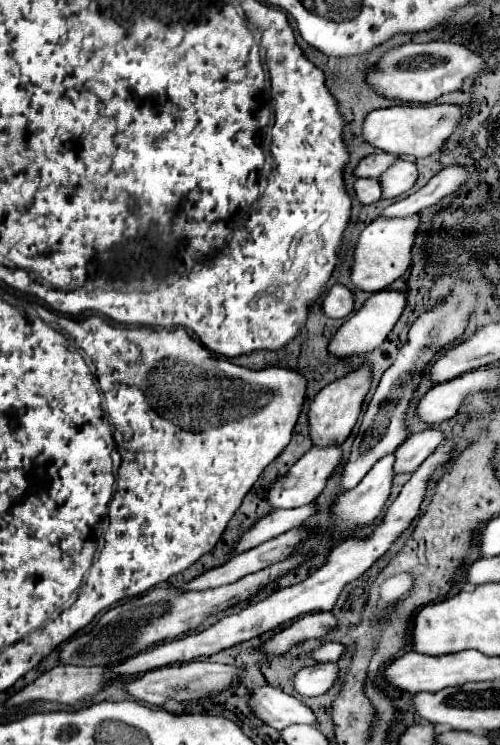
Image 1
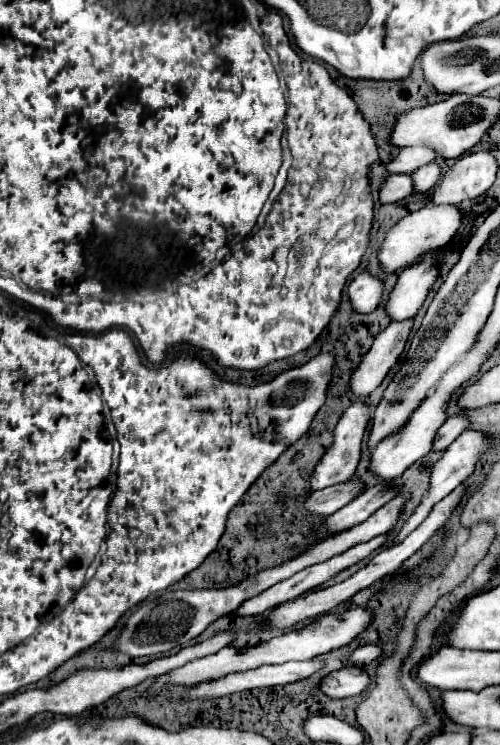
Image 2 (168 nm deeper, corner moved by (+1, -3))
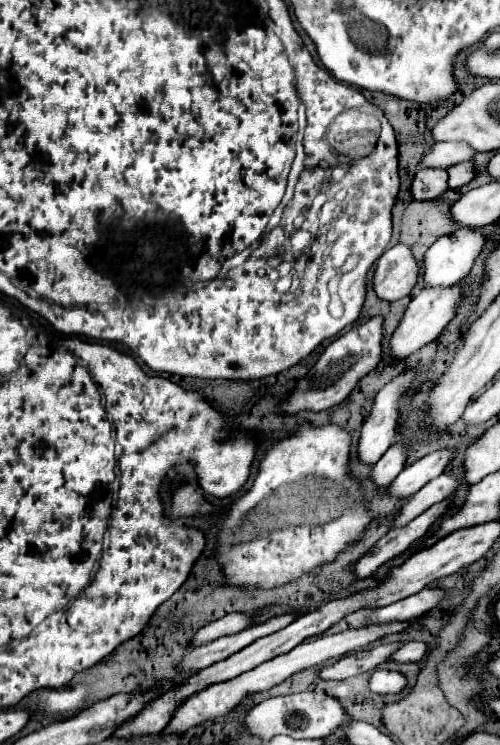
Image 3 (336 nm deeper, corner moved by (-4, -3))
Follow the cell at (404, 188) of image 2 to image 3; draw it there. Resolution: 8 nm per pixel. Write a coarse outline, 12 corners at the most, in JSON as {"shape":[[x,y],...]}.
{"shape":[[421,168],[411,182],[413,200],[447,190],[447,172]]}

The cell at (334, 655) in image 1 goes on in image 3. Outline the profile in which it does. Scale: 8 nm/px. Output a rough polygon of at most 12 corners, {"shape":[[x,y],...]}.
{"shape":[[405,642],[391,654],[393,662],[419,662],[427,652],[423,642]]}

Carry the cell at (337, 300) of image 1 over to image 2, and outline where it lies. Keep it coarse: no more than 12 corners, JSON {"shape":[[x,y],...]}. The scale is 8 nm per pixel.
{"shape":[[360,272],[348,286],[358,312],[382,304],[384,280]]}

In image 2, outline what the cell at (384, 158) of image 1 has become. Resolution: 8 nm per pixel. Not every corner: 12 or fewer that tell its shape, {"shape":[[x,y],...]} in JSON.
{"shape":[[424,146],[402,148],[386,164],[392,174],[410,174],[438,154]]}

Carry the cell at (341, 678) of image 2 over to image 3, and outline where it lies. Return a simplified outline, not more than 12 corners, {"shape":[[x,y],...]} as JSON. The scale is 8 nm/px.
{"shape":[[375,670],[367,686],[375,694],[399,694],[405,676]]}

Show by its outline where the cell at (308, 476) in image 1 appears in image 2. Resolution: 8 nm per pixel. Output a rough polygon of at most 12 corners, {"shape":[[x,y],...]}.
{"shape":[[354,402],[334,430],[334,444],[318,462],[310,488],[354,476],[370,404]]}

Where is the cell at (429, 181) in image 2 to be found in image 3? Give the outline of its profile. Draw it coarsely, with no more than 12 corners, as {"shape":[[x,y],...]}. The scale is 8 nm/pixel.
{"shape":[[459,162],[447,168],[447,186],[459,186],[473,180],[473,164]]}

